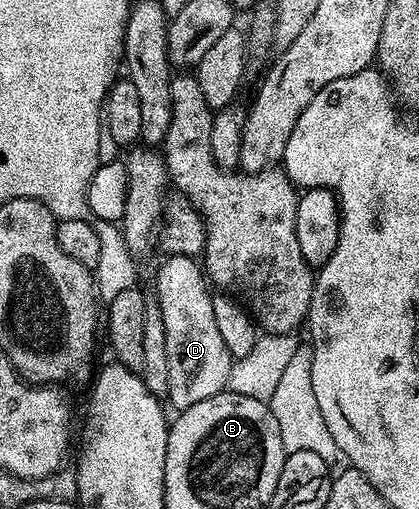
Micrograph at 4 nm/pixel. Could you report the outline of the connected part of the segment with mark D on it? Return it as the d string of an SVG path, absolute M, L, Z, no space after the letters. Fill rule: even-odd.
M169 255L162 261L155 275L154 298L161 309L161 321L165 321L165 353L169 353L166 398L175 409L182 409L224 390L233 360L213 317L213 291L204 268L195 259L180 255Z

